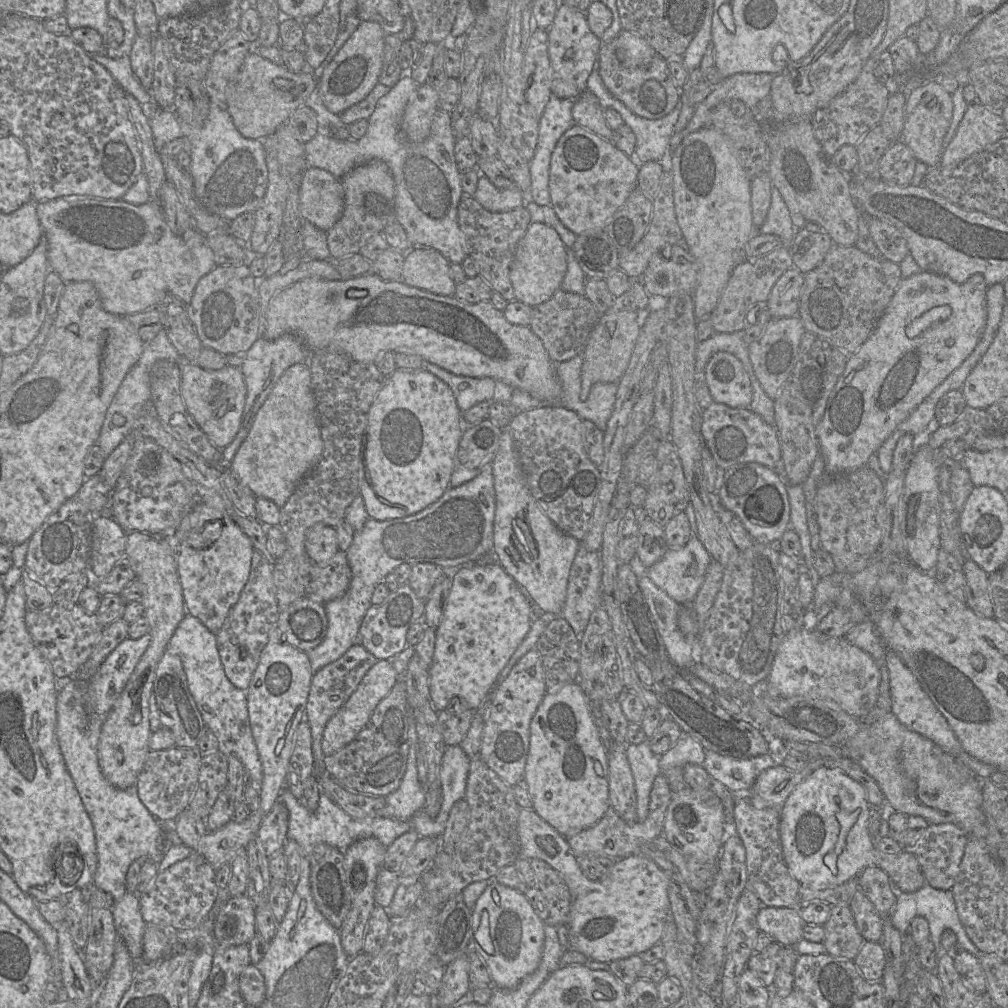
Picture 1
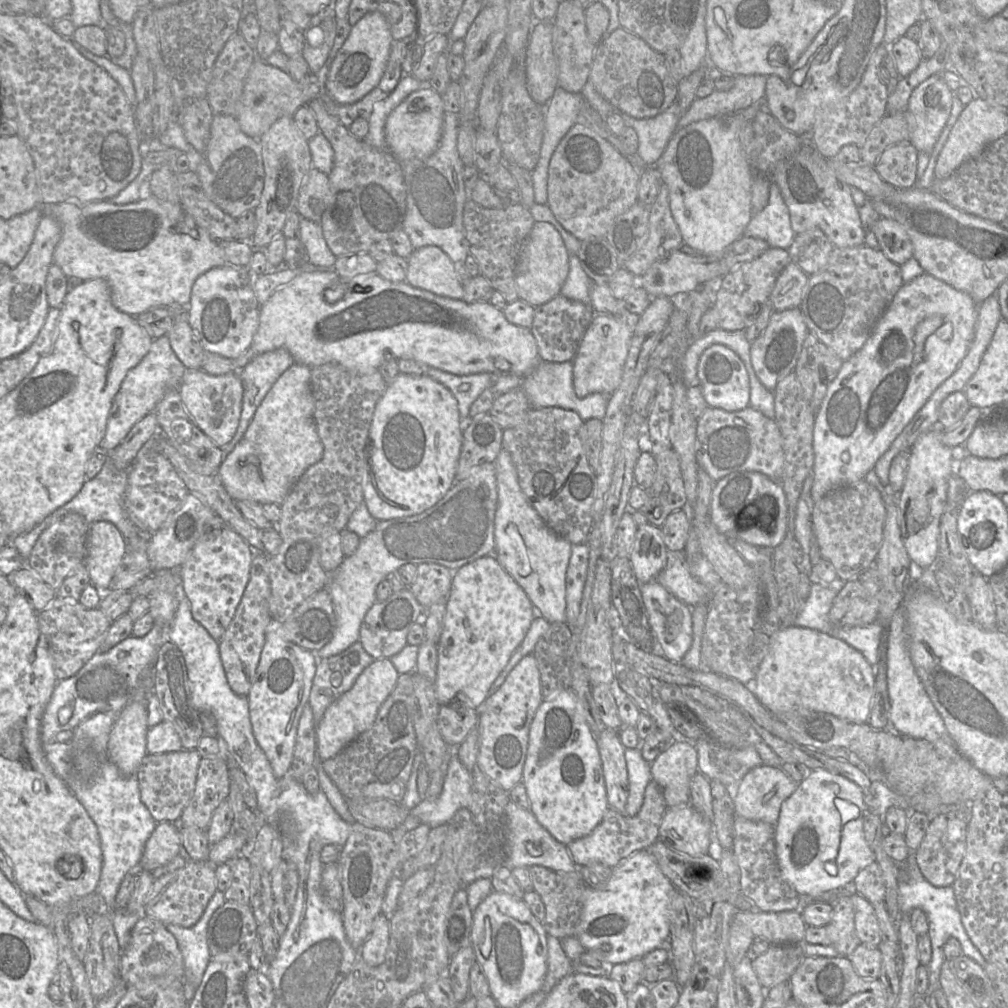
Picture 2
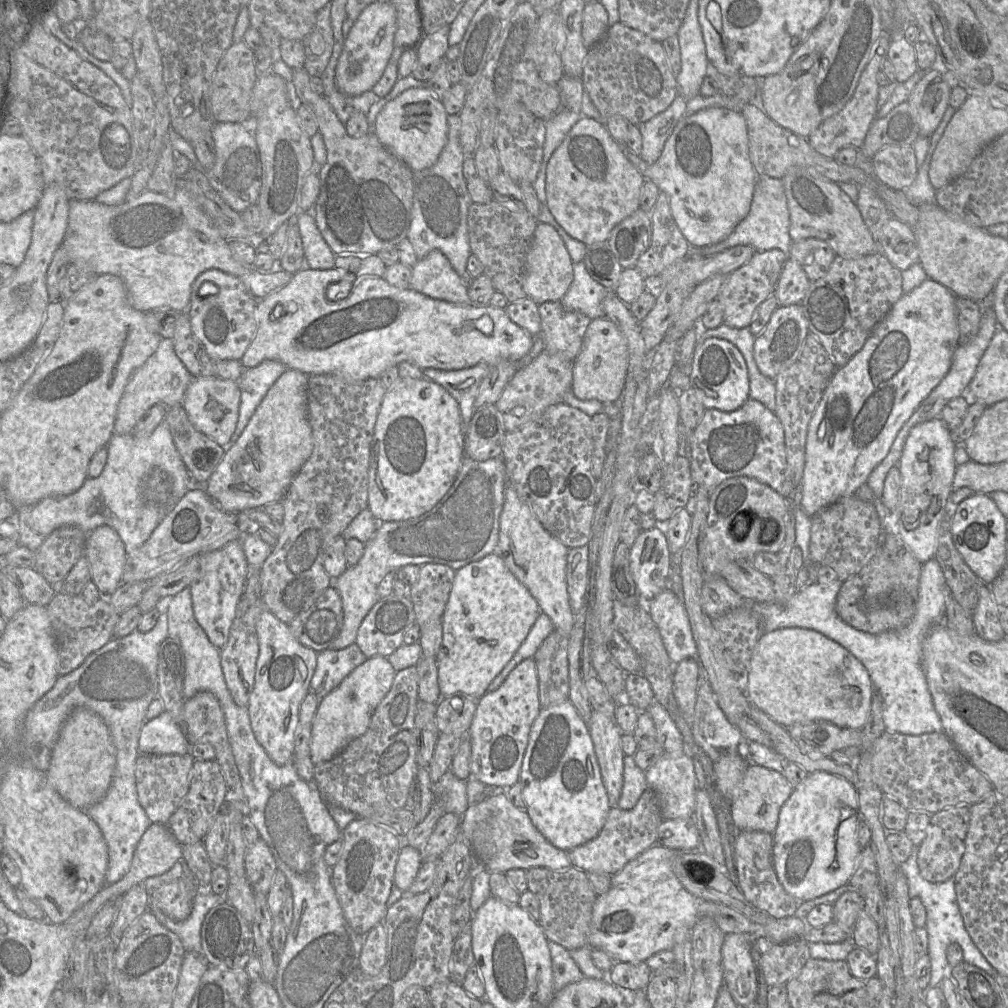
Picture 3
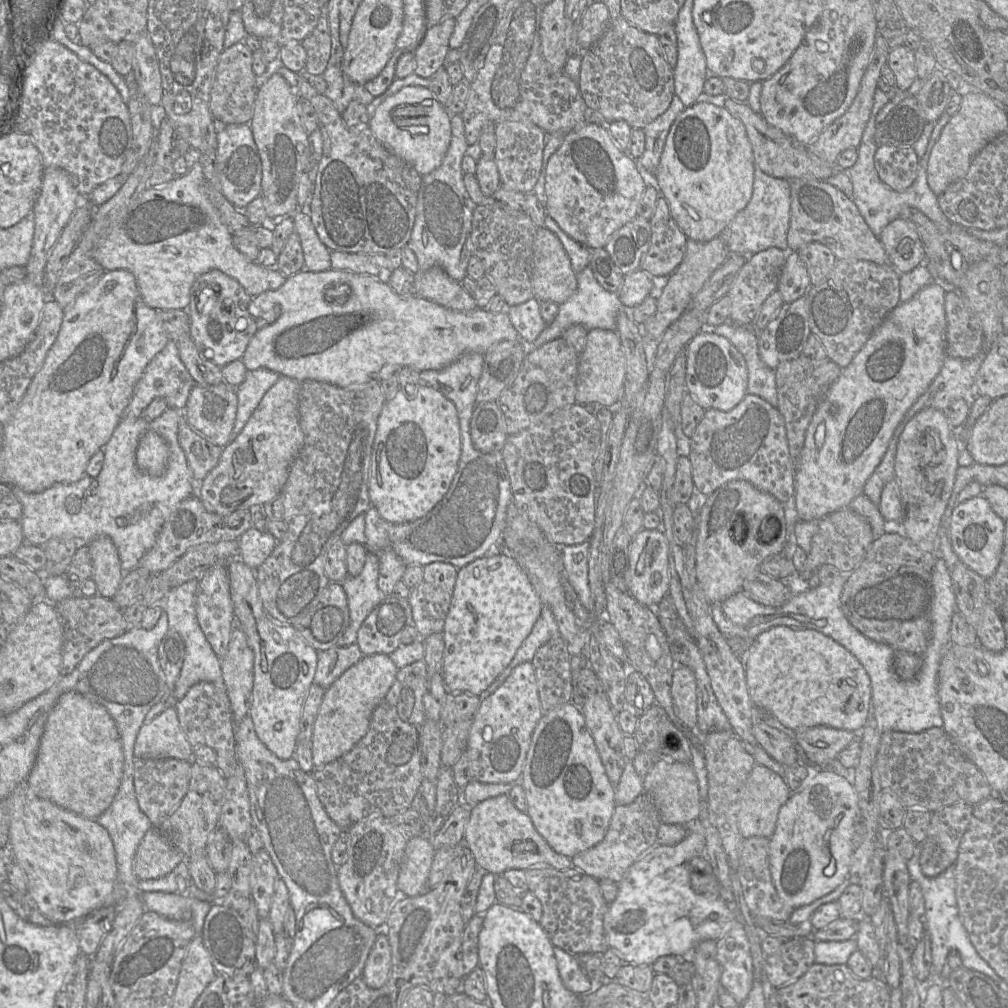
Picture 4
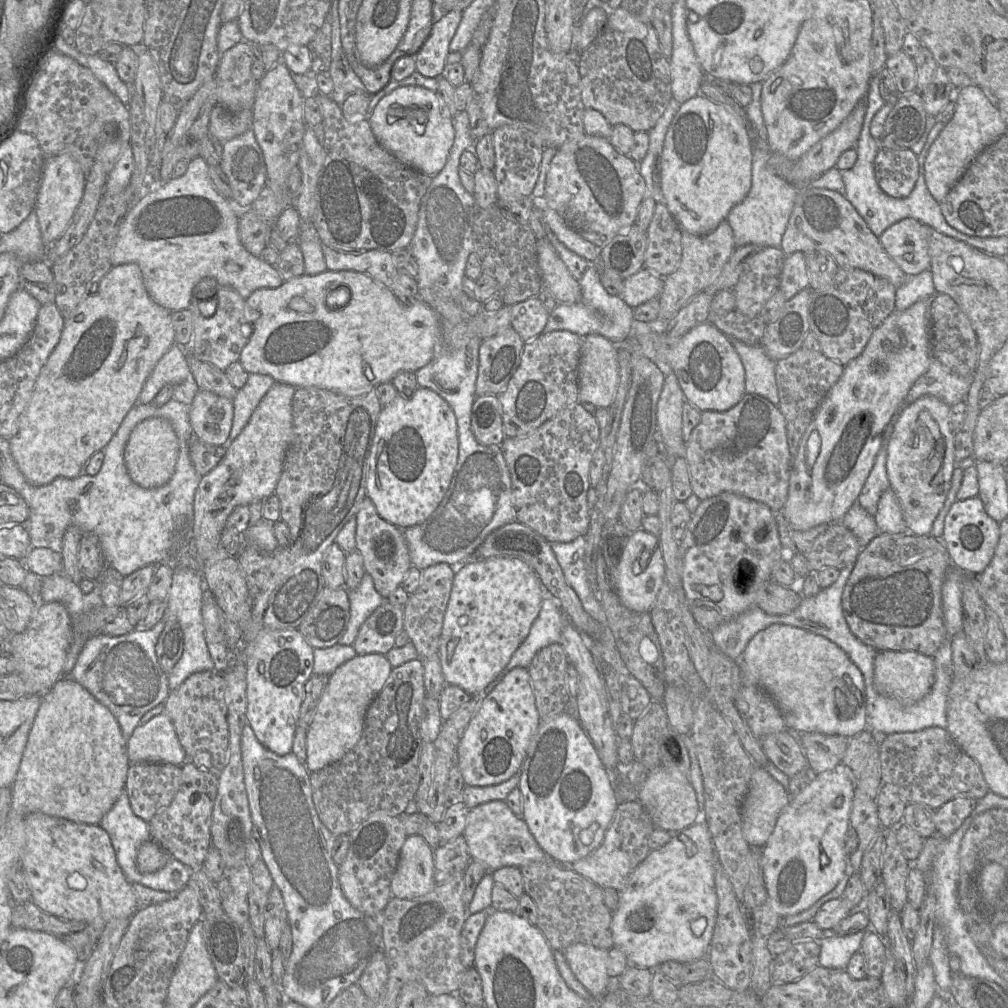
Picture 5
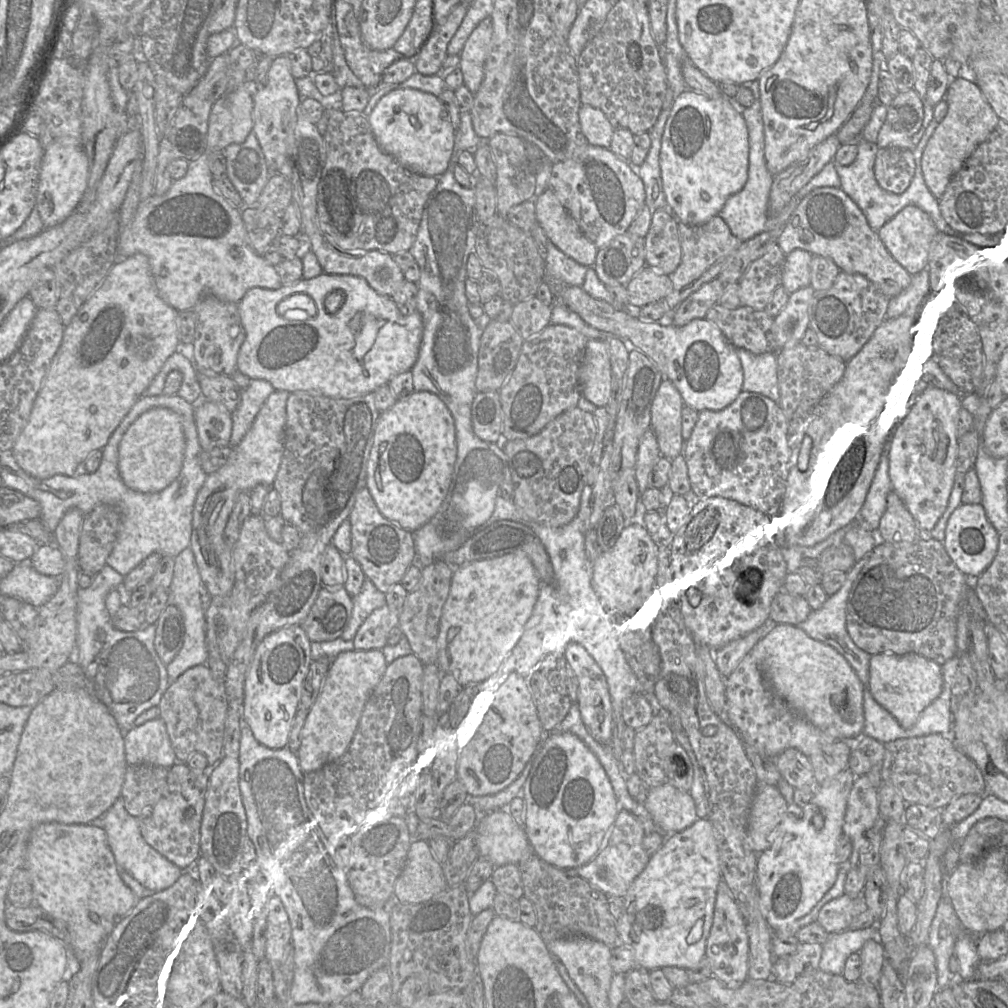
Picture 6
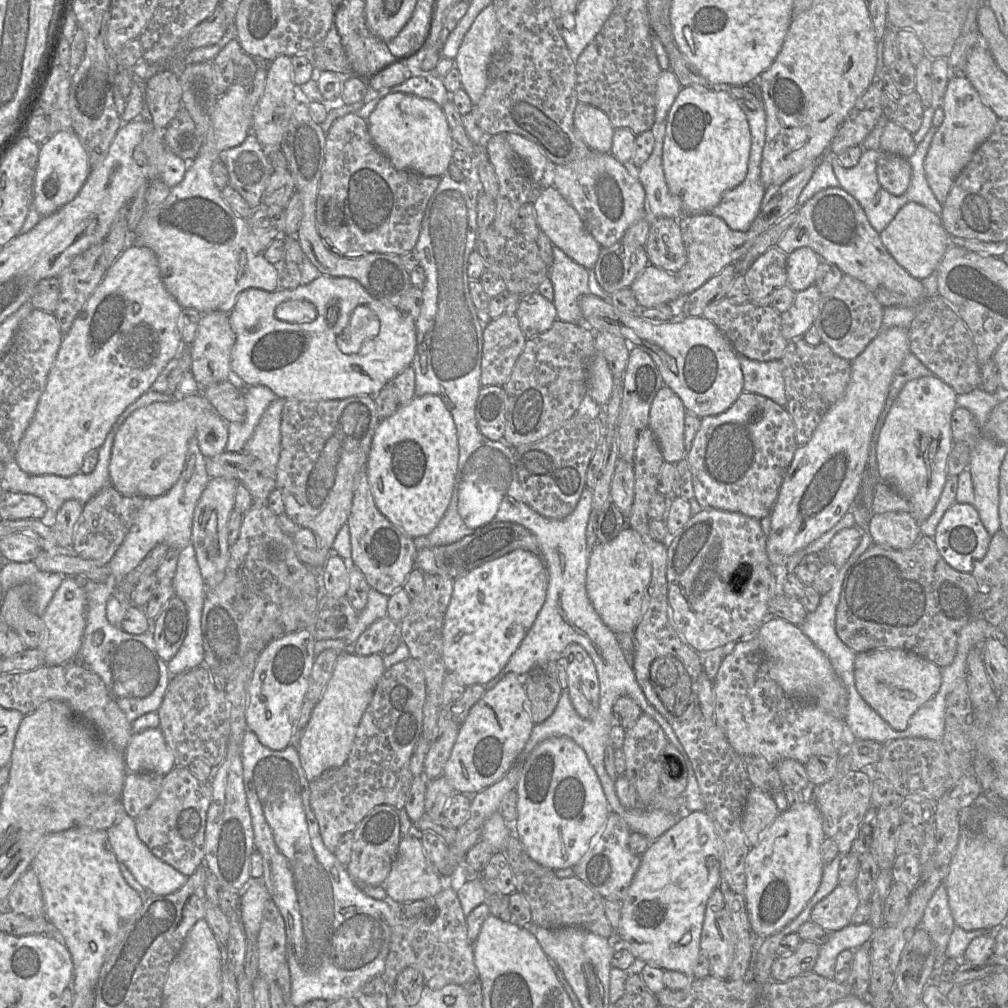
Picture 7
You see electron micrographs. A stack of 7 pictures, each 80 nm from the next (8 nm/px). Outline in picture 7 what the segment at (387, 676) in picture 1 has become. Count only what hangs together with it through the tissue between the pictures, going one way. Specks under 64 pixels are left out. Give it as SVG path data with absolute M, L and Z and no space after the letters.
M339 653L332 677L314 706L298 747L300 763L309 783L325 771L346 762L361 718L385 670L383 654L359 656L355 653Z

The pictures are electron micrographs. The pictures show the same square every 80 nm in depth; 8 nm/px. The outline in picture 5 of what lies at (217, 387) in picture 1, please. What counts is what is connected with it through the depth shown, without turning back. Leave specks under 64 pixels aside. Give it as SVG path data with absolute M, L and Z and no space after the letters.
M199 390L189 406L189 421L196 438L226 447L234 415L233 400Z

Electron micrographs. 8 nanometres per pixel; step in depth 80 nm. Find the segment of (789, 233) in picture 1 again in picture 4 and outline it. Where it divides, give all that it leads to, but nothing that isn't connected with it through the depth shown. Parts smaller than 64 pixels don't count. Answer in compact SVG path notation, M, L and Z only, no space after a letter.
M755 168L753 192L747 206L737 213L723 231L730 254L750 256L757 252L776 247L789 252L787 233L790 223L791 191L789 180L771 177L760 168Z

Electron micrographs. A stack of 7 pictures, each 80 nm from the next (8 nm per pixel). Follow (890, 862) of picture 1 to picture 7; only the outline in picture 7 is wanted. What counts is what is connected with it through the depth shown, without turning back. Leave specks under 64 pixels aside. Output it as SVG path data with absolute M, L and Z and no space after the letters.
M813 802L780 812L746 857L746 907L751 928L759 938L779 932L792 922L817 892L824 865L820 847L826 835Z

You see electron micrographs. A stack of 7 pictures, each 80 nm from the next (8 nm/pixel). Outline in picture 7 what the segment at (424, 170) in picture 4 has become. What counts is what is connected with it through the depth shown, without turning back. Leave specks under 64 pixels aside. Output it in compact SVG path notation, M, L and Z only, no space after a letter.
M401 92L389 93L380 100L367 122L373 143L397 170L426 177L448 173L456 145L442 106L433 100Z

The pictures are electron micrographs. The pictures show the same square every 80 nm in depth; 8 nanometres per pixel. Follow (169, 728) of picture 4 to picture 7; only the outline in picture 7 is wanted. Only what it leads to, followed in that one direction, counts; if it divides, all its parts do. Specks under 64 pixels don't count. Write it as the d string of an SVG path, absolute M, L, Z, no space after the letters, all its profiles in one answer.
M160 728L133 733L124 752L127 772L167 775L174 767L174 756Z

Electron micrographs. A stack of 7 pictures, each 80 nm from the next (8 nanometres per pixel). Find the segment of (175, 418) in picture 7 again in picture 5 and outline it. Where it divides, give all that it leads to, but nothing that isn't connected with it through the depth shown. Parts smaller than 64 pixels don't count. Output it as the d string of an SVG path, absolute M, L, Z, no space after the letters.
M150 417L138 423L127 441L124 461L132 481L142 488L158 488L173 476L179 455L179 441L169 420Z

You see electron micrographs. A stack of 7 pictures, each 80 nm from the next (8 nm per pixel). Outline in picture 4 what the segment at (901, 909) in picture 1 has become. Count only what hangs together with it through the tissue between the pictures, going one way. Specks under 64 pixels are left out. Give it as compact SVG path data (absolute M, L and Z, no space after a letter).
M916 843L914 855L907 861L907 867L911 880L920 884L925 900L925 914L923 916L923 922L925 930L930 935L932 947L930 983L936 983L944 989L943 976L948 969L947 957L952 949L956 949L960 953L963 967L981 972L989 976L997 985L999 985L1004 980L998 976L989 964L977 953L975 947L971 943L969 934L961 921L956 898L955 865L951 865L943 873L936 877L927 877L922 873L920 867L919 859L921 850L922 844Z

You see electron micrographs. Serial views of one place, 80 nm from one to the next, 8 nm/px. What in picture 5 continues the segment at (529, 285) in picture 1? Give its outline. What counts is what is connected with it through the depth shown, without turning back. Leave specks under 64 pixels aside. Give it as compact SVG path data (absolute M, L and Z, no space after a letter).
M547 237L537 239L537 258L542 288L547 289L560 303L577 303L582 299L578 281L570 274Z

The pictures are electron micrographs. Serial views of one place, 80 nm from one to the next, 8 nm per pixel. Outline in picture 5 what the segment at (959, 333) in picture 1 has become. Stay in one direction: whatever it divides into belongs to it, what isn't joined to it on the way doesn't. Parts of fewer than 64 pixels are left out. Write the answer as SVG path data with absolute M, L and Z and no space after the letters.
M920 300L903 311L894 310L874 331L864 350L850 363L820 404L792 460L784 516L793 530L840 522L857 502L880 449L884 429L912 385L931 361L930 300Z

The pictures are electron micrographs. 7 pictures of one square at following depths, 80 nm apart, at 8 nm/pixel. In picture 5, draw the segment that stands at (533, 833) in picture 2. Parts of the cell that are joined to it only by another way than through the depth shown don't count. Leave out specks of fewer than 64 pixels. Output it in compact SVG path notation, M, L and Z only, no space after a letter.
M503 800L490 801L472 808L463 835L471 860L483 864L488 872L505 866L519 868L534 862L559 864L540 848L523 818L516 816Z

